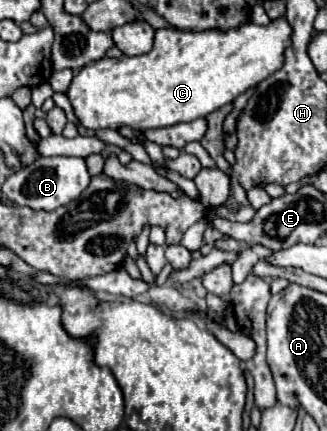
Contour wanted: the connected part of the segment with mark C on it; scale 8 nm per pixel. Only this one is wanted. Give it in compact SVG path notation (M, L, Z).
M285 16L271 20L267 26L243 24L241 28L231 30L177 30L177 28L159 28L155 30L155 44L151 52L141 56L121 56L121 58L101 58L93 64L87 64L75 78L67 92L75 116L85 128L119 128L131 126L133 130L149 130L173 126L179 122L191 122L201 116L215 112L217 108L233 102L239 94L247 92L285 62L285 50L291 46L291 26Z

